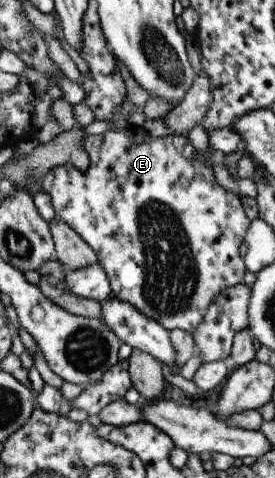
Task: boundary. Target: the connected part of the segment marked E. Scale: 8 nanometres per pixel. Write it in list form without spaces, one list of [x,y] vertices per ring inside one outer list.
[[[129,128],[122,131],[108,130],[102,134],[88,134],[83,143],[84,149],[88,153],[89,166],[85,169],[78,169],[72,162],[66,162],[64,165],[48,170],[42,179],[41,191],[50,195],[57,217],[72,227],[96,252],[99,265],[110,281],[113,296],[130,303],[142,315],[157,321],[164,329],[183,329],[190,331],[191,334],[194,333],[198,323],[202,323],[202,319],[210,307],[210,301],[214,301],[214,297],[218,297],[226,289],[230,289],[238,283],[244,283],[247,270],[240,249],[251,219],[244,211],[241,196],[224,189],[216,182],[212,167],[206,161],[202,161],[200,151],[192,146],[187,137],[170,135],[162,138],[150,137],[142,130]]]

